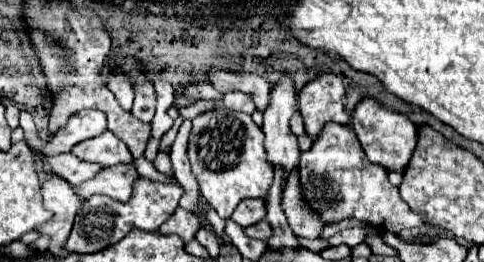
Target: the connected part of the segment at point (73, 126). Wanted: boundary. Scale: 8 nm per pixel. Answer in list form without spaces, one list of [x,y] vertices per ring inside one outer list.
[[[28,110],[20,112],[20,128],[24,130],[24,140],[32,150],[42,154],[62,154],[70,152],[74,144],[102,134],[106,130],[106,116],[98,110],[80,110],[51,137],[51,142],[38,136],[34,118]]]

